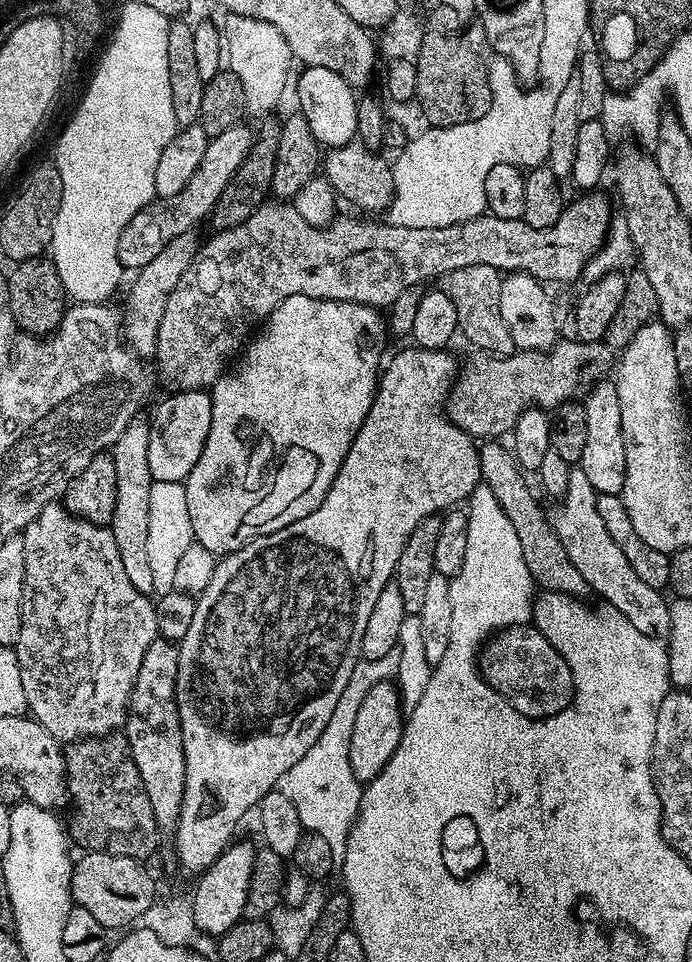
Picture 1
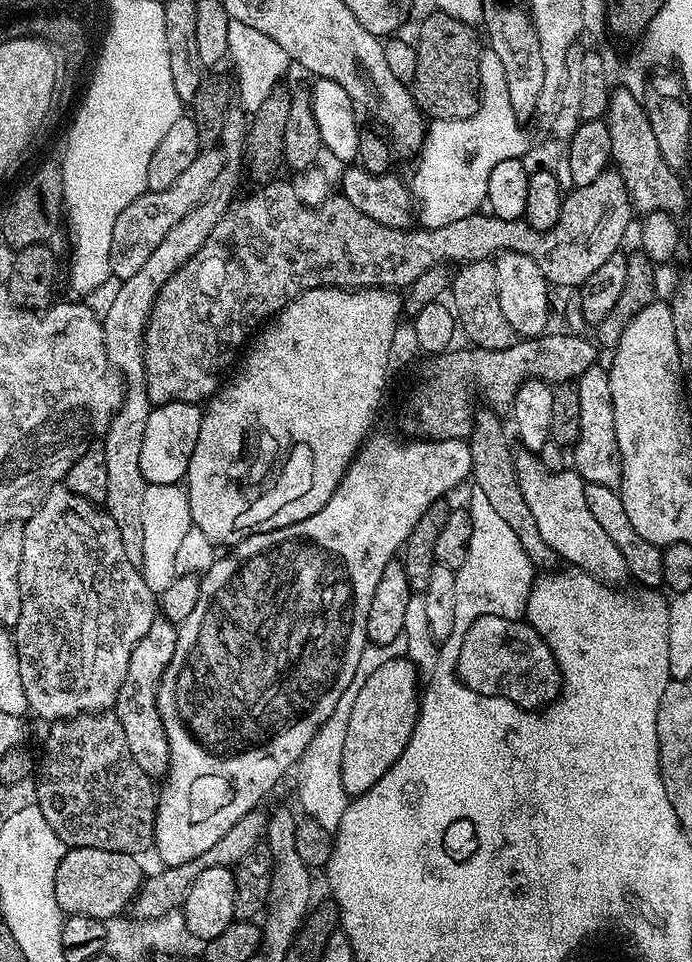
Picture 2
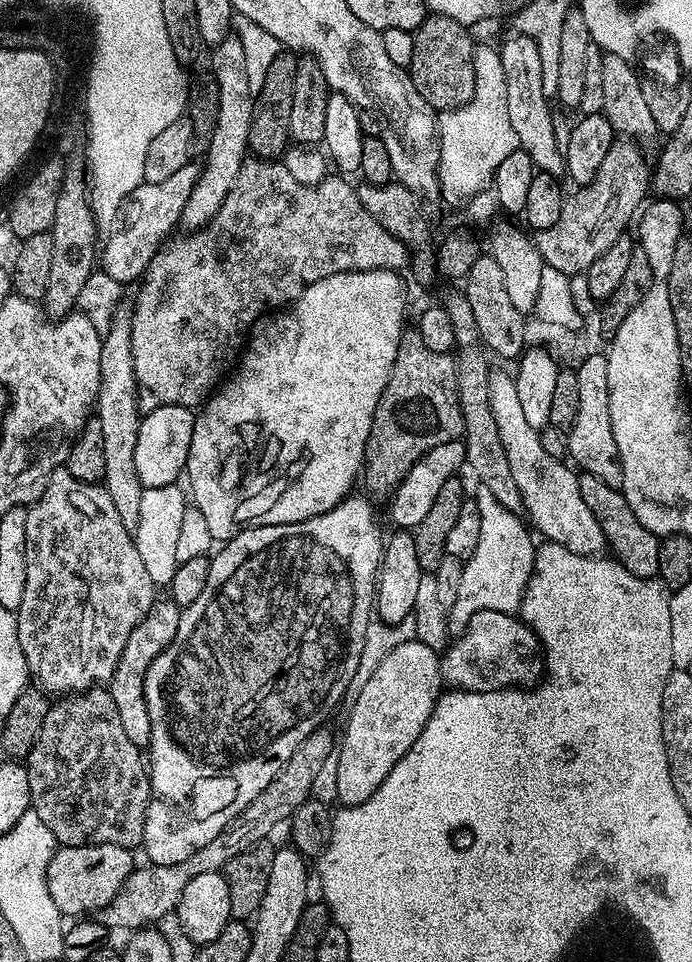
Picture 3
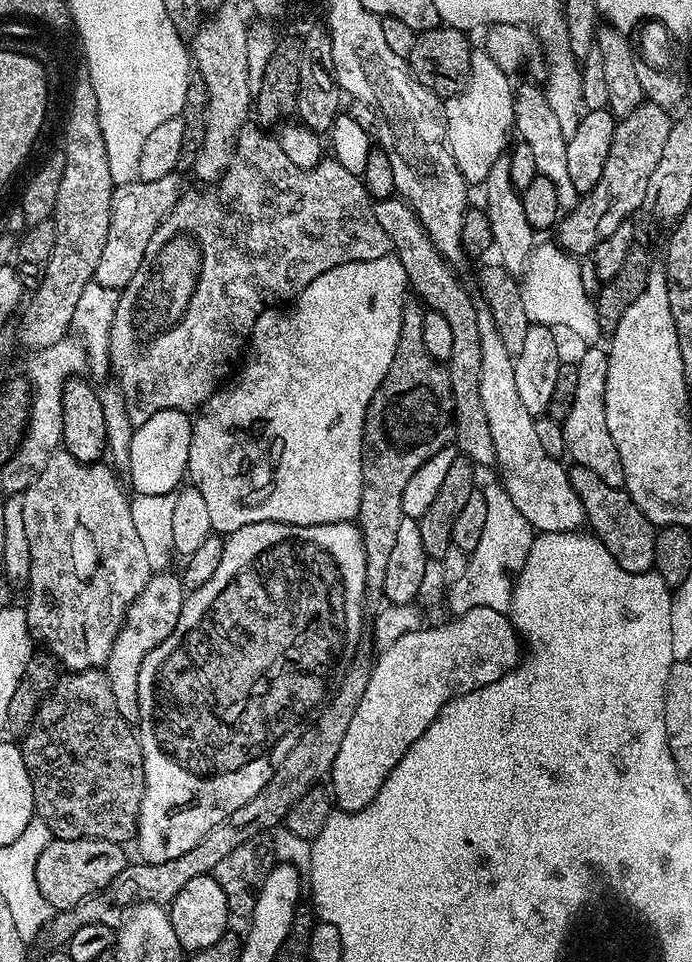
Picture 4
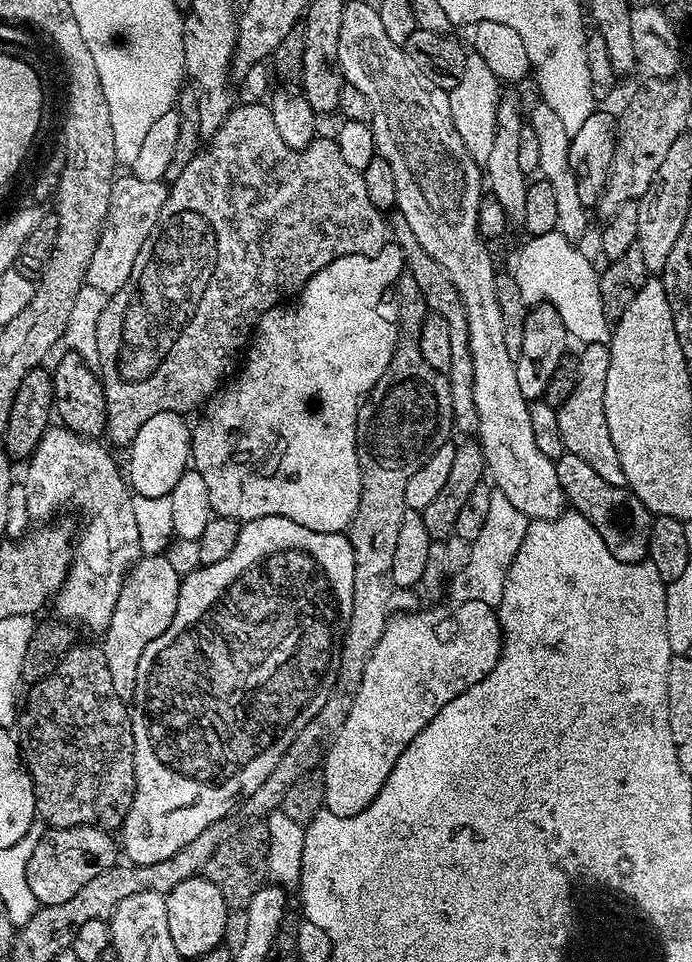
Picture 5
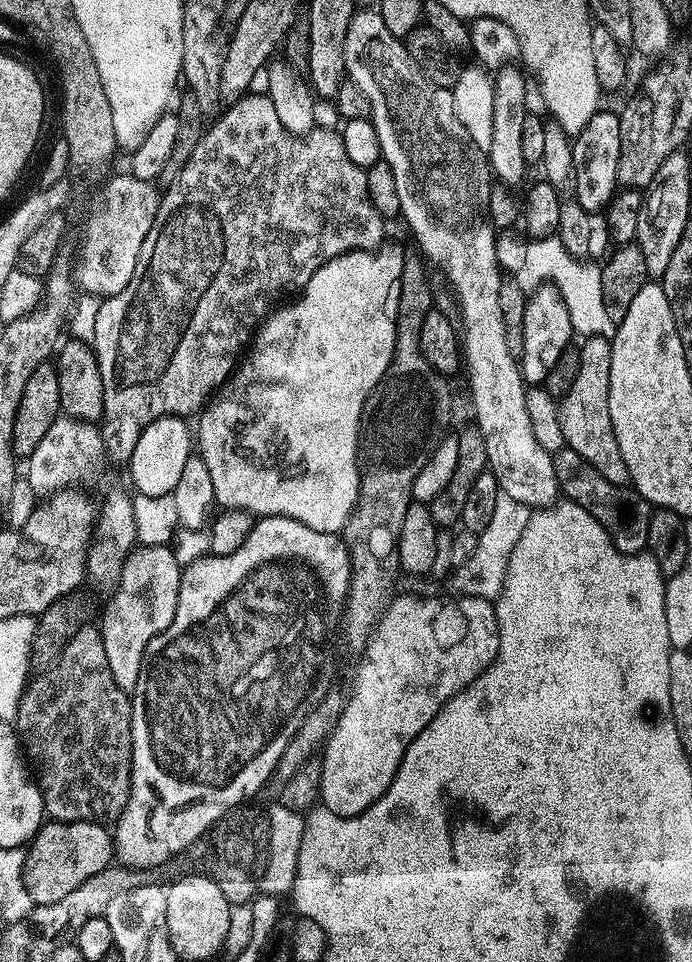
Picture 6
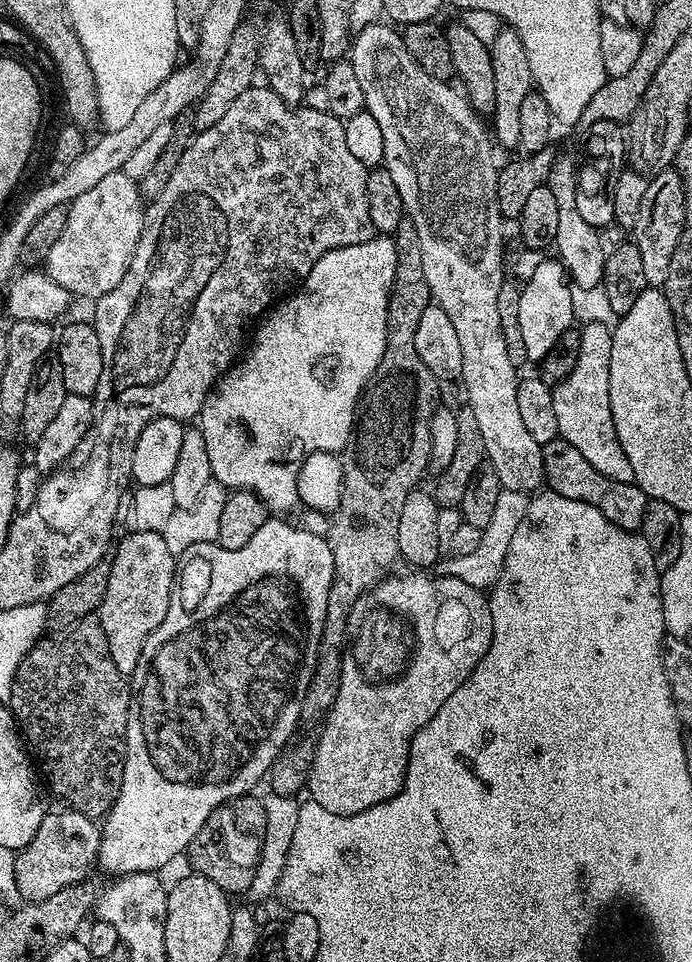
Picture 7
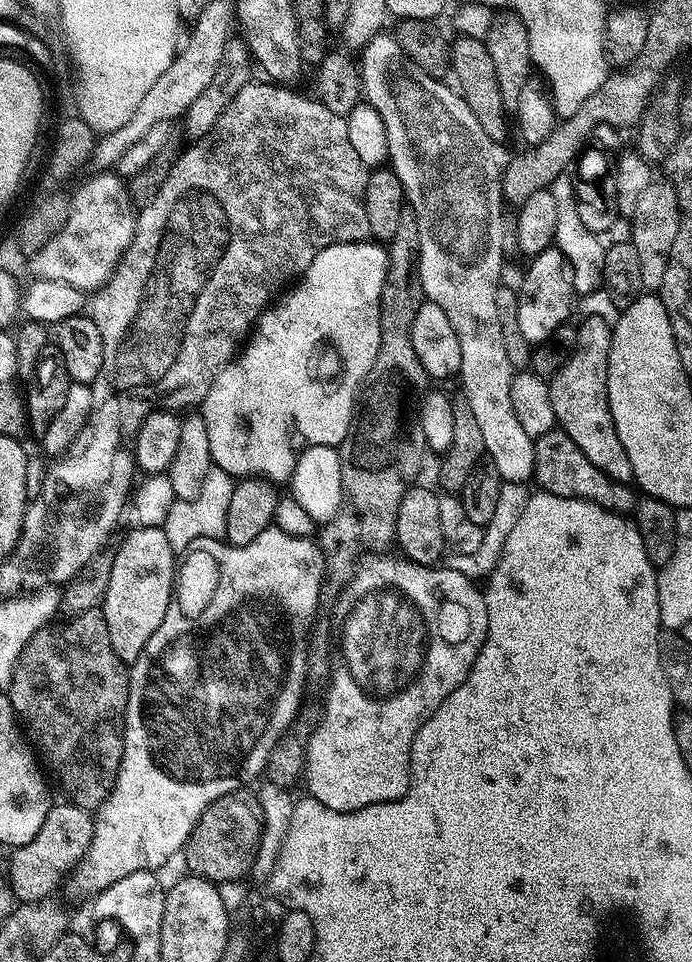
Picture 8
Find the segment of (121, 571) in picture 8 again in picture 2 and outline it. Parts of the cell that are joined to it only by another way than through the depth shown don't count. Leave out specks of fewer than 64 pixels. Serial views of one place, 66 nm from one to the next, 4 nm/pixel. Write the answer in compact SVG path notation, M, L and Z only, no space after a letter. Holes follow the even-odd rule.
M163 618L150 622L150 630L146 630L138 646L134 646L134 654L130 654L130 666L126 666L126 678L122 678L114 705L118 722L122 722L122 730L126 733L130 754L134 754L134 762L153 778L167 776L170 762L170 746L162 726L162 714L158 714L158 686L166 666L170 666L170 658L174 658L174 646L178 646L177 625Z

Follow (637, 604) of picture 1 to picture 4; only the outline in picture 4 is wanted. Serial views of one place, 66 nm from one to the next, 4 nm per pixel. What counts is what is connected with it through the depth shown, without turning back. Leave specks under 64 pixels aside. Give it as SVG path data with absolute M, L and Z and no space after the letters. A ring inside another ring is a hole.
M487 306L477 307L476 313L478 335L482 338L482 407L486 410L486 422L490 422L490 435L494 438L496 455L495 467L500 468L502 487L510 494L514 506L518 506L522 518L532 523L537 533L583 529L586 517L582 502L578 502L578 494L574 494L574 486L570 486L568 468L542 450L534 431L534 417L518 399L514 383L516 361L503 345Z

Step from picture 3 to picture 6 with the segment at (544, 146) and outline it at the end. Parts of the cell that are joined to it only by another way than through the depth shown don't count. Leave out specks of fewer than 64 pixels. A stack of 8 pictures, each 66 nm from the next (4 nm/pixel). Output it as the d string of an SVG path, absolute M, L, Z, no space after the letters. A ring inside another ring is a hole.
M545 123L544 129L546 130L546 150L542 161L542 169L544 168L543 179L552 184L554 190L560 193L560 205L562 206L562 215L558 218L560 240L576 260L599 261L610 248L610 235L605 217L594 212L588 212L578 202L574 187L577 163L576 152L574 147L572 148L573 141L558 123Z

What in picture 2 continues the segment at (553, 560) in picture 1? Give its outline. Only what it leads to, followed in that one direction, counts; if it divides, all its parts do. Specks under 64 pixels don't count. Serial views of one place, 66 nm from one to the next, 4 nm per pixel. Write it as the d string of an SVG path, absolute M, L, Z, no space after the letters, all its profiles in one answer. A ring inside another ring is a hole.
M484 406L481 409L481 412L479 409L475 413L472 433L466 438L470 450L471 479L474 481L474 487L482 490L482 494L486 494L490 506L494 506L494 511L510 525L510 530L514 530L518 542L522 542L522 550L526 550L533 565L548 564L554 560L554 553L550 546L546 546L546 542L542 542L542 534L538 534L534 514L530 514L530 506L526 506L526 498L522 498L522 486L518 486L514 448L508 445L509 429L508 432L504 429L503 422L496 417L499 415L491 407Z

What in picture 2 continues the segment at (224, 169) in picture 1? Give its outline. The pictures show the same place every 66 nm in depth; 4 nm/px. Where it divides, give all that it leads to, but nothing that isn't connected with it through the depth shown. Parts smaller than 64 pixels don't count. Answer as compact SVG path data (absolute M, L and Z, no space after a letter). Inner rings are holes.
M216 146L205 147L179 176L178 182L174 182L174 186L157 192L143 192L134 198L134 202L130 202L130 206L126 206L126 210L122 210L122 214L118 214L118 222L114 222L114 238L110 238L110 270L117 281L134 278L134 274L142 270L146 258L154 254L158 242L166 238L174 222L178 222L178 218L186 218L186 214L190 214L190 210L202 202L223 165L223 151Z

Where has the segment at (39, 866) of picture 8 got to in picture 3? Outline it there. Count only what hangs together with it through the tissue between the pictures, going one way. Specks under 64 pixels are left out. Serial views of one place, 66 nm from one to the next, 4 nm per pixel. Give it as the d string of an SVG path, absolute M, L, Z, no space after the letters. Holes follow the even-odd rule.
M109 844L57 847L50 858L50 866L46 866L46 886L61 916L80 918L85 914L99 913L118 894L118 890L122 890L122 884L134 871L132 856L129 849Z

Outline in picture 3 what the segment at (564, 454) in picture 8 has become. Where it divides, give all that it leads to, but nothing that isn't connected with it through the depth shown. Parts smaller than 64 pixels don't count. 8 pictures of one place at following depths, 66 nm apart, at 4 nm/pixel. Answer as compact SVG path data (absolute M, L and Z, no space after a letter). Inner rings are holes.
M584 474L580 476L578 490L582 490L582 502L586 502L586 510L598 518L598 526L602 526L604 543L607 551L611 553L617 564L622 565L634 578L650 578L651 580L659 577L658 570L658 550L660 549L661 537L654 535L630 510L630 502L626 502L623 491L620 488L611 488L602 482L602 478Z

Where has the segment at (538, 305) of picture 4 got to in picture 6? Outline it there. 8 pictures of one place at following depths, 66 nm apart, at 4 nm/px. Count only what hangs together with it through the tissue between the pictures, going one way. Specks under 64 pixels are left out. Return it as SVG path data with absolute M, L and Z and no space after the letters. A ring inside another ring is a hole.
M511 228L501 229L496 235L495 256L498 258L500 269L506 273L512 280L518 282L518 286L526 294L535 291L546 281L554 283L563 294L563 301L566 302L567 312L570 314L570 320L573 331L583 337L589 336L607 336L611 337L616 332L616 321L610 318L606 311L605 302L602 301L602 280L601 267L591 261L576 260L564 246L559 235L551 236L546 239L528 240L521 238Z

